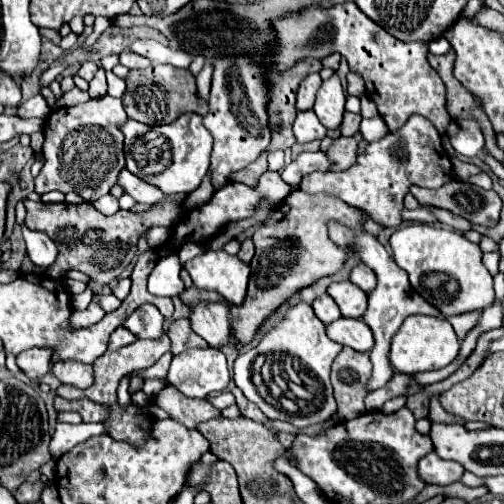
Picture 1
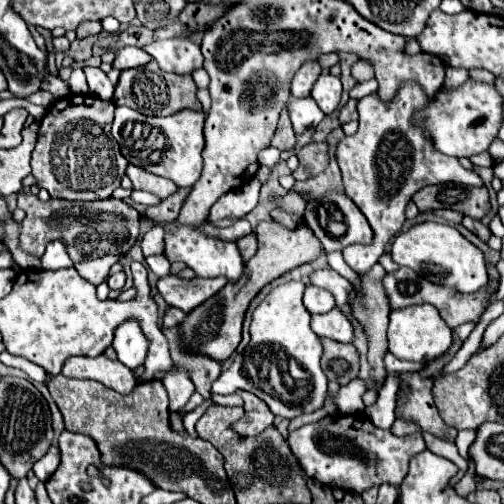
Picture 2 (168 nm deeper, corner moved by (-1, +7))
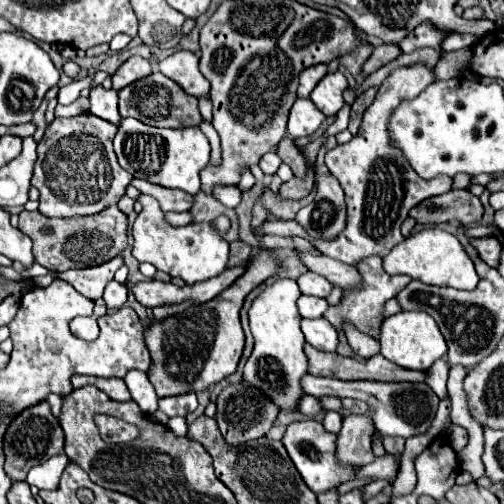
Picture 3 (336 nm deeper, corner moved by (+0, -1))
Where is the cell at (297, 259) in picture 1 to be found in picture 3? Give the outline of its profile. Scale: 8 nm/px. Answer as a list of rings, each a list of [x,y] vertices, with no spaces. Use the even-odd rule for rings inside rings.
[[[261,248],[257,256],[251,256],[245,274],[239,276],[217,298],[199,306],[189,306],[185,312],[171,316],[163,322],[153,322],[145,330],[145,344],[155,362],[149,380],[157,396],[177,396],[183,392],[197,392],[209,388],[211,384],[235,372],[245,344],[245,336],[239,322],[239,310],[243,306],[243,300],[253,288],[257,288],[261,282],[277,274],[279,268],[281,260],[277,260],[271,254],[271,250]]]

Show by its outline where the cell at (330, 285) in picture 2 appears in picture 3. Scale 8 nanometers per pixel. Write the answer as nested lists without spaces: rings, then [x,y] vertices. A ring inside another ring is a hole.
[[[305,272],[299,276],[297,280],[299,288],[303,294],[309,294],[309,296],[319,296],[319,298],[327,298],[329,292],[333,290],[333,284],[329,280],[325,280],[323,276],[319,274],[313,274],[313,272]]]

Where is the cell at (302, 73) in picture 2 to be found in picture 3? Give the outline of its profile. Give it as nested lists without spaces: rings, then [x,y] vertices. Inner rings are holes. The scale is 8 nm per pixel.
[[[317,64],[311,68],[305,68],[299,76],[299,88],[297,88],[297,96],[299,98],[309,98],[311,90],[315,88],[315,84],[327,74],[327,66],[325,64]]]

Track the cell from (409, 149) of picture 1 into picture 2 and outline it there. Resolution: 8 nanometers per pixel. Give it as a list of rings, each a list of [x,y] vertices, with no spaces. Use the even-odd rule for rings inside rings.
[[[416,82],[400,84],[396,96],[390,102],[384,102],[378,94],[364,96],[358,102],[360,120],[356,134],[338,140],[338,166],[342,172],[344,190],[362,210],[374,232],[372,244],[354,244],[342,250],[344,262],[354,272],[366,272],[366,268],[372,268],[378,262],[378,256],[384,254],[388,240],[402,230],[404,208],[418,190],[428,184],[444,182],[468,186],[484,184],[476,172],[462,168],[458,158],[434,152],[434,148],[422,140],[422,132],[418,132],[418,128],[410,128],[410,116],[414,114],[414,108],[422,108],[426,100],[428,98],[422,86]]]

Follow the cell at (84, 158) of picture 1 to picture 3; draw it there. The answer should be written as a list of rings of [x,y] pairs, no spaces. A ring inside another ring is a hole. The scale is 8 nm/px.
[[[79,114],[73,118],[55,118],[51,126],[47,126],[39,146],[37,146],[37,164],[33,172],[31,184],[41,192],[39,198],[39,212],[49,218],[69,218],[69,216],[89,216],[105,210],[107,206],[113,206],[119,202],[119,198],[125,194],[125,188],[131,182],[131,174],[123,170],[117,162],[117,156],[113,152],[113,136],[117,132],[117,126],[109,124],[107,120],[101,120],[93,114]]]

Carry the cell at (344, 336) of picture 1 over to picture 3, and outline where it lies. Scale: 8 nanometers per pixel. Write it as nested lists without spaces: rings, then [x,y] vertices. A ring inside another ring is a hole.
[[[315,318],[315,320],[303,320],[301,322],[301,330],[305,334],[305,340],[325,352],[335,352],[339,346],[339,338],[337,338],[337,330],[333,328],[333,324],[329,324],[329,320],[325,318]]]

